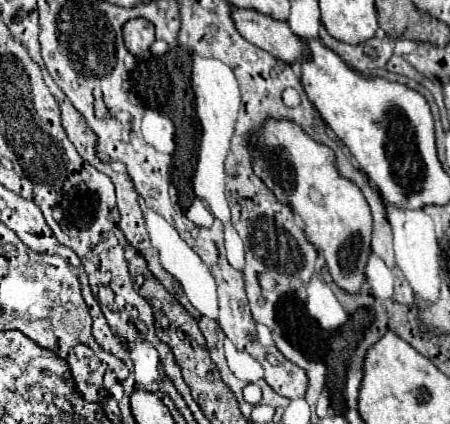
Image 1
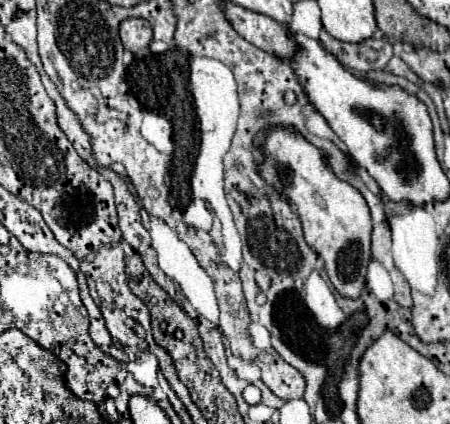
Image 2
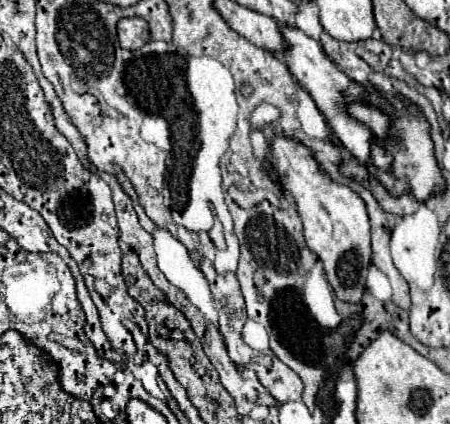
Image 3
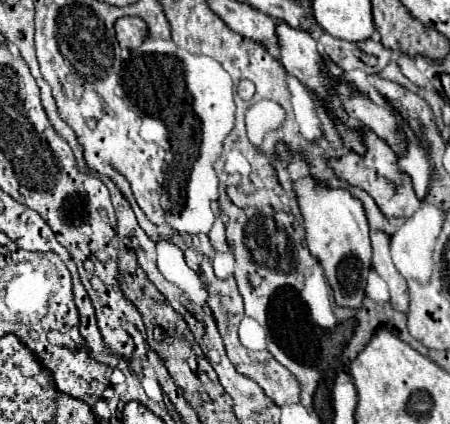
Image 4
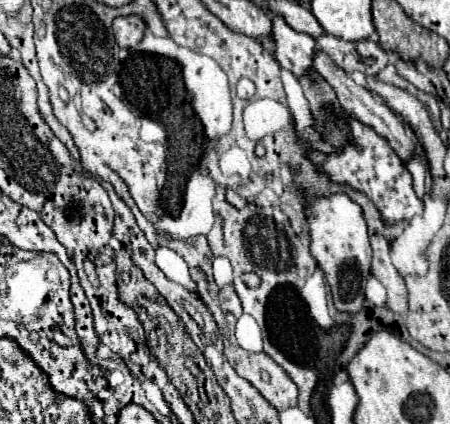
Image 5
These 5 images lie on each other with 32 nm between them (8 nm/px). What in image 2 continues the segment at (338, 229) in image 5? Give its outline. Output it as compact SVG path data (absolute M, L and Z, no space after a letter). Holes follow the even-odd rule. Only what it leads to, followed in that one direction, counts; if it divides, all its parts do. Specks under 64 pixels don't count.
M272 128L266 136L264 158L258 170L284 198L290 198L304 224L308 246L324 260L324 268L336 292L344 298L360 298L370 264L370 212L362 194L338 180L324 162L324 154L306 142L296 130Z

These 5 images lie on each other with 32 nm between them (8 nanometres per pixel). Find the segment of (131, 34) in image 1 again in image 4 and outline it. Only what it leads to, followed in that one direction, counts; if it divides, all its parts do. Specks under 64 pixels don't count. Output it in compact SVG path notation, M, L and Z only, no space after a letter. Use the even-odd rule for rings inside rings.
M126 16L126 18L116 20L114 30L116 30L116 40L120 48L130 48L130 50L138 48L148 34L146 22L138 16Z

